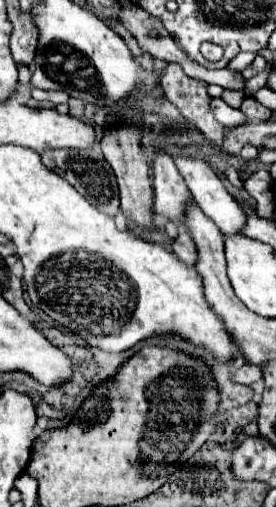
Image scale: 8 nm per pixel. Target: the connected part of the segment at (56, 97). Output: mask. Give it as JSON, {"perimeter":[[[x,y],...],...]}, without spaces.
{"perimeter":[[[33,90],[33,94],[31,94],[35,100],[47,100],[47,102],[51,102],[51,104],[63,104],[63,102],[67,102],[67,94],[65,92],[61,92],[61,90]]]}

